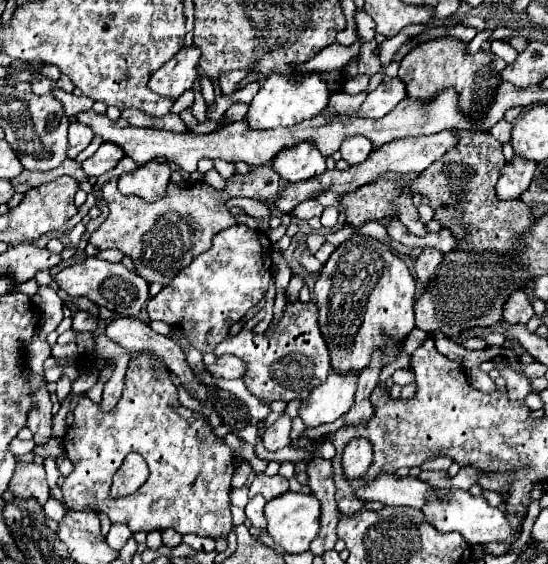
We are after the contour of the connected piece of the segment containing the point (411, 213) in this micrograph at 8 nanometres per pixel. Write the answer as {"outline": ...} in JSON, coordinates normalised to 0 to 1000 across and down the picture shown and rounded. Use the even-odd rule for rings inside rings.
{"outline":[[[743,333],[735,337],[735,348],[732,348],[728,355],[721,355],[721,362],[724,362],[724,369],[728,369],[724,387],[746,404],[750,415],[757,415],[757,418],[779,418],[779,415],[783,415],[779,401],[776,401],[776,397],[768,394],[768,387],[765,387],[765,376],[761,376],[757,365],[754,365],[754,355],[750,355],[750,344],[743,340]]]}

